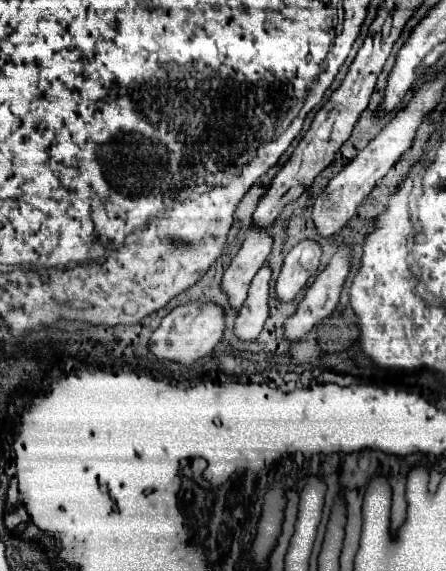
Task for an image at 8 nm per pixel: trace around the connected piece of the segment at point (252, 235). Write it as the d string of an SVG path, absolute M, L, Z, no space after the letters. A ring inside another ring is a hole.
M253 226L243 242L243 248L233 258L231 266L225 270L223 284L221 284L233 308L239 310L243 306L247 298L247 286L251 284L253 276L271 254L271 248L273 248L271 228Z

